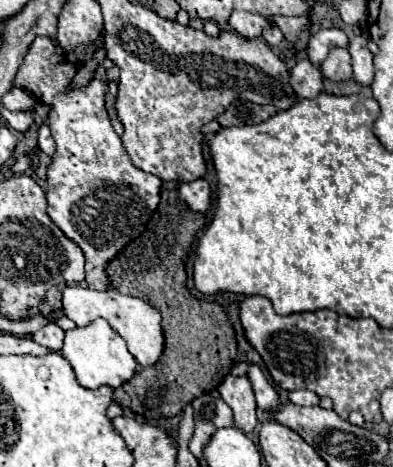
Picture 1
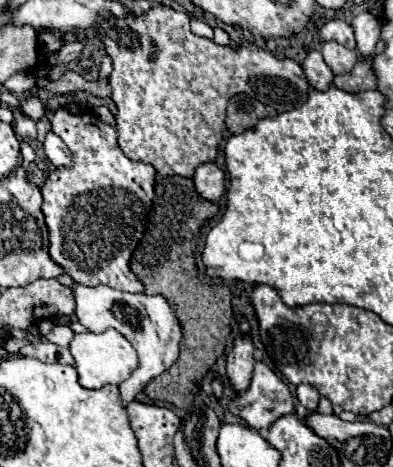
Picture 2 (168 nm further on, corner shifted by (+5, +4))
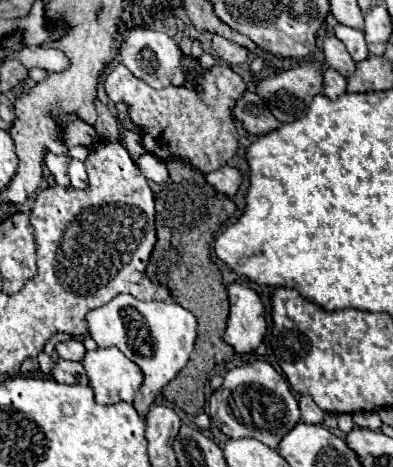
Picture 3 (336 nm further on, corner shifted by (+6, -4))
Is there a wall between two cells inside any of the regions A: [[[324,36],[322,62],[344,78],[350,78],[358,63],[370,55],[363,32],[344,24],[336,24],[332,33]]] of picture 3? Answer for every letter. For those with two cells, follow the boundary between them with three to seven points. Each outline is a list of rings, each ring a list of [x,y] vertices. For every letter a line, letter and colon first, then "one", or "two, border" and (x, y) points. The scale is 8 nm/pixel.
A: two, border (331, 34), (343, 44), (355, 62)

